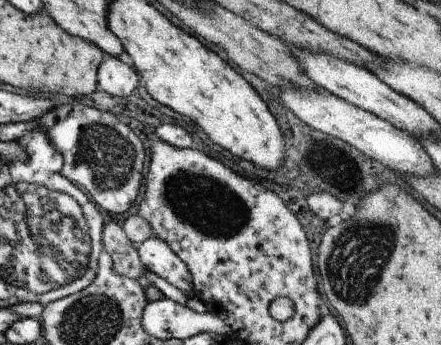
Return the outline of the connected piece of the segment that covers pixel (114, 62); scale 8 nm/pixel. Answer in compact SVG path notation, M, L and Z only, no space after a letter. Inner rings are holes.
M104 55L96 78L96 90L107 92L110 96L128 96L140 84L136 71L112 55Z

